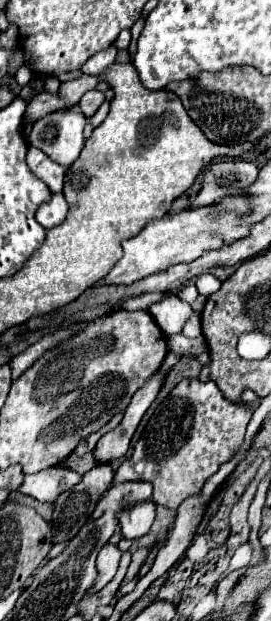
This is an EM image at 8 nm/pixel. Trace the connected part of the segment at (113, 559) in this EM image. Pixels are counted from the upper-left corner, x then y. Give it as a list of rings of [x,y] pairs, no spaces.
[[[107,544],[107,546],[101,548],[101,552],[99,552],[99,556],[97,556],[96,559],[96,568],[99,570],[99,580],[96,580],[86,593],[94,594],[100,591],[101,588],[115,576],[117,566],[119,566],[119,558],[121,558],[121,552],[119,552],[117,546]]]

